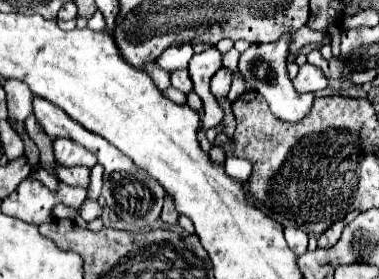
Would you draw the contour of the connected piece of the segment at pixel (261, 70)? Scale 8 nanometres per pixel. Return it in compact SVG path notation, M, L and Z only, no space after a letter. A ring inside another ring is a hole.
M285 32L277 42L271 44L253 44L249 50L245 50L239 58L239 72L243 74L243 78L253 86L253 90L257 90L269 104L269 110L285 122L299 122L303 120L311 106L313 106L313 98L315 94L299 94L295 92L295 88L291 86L291 80L287 76L287 68L285 68L285 54L289 54L289 44L292 41L295 32Z

